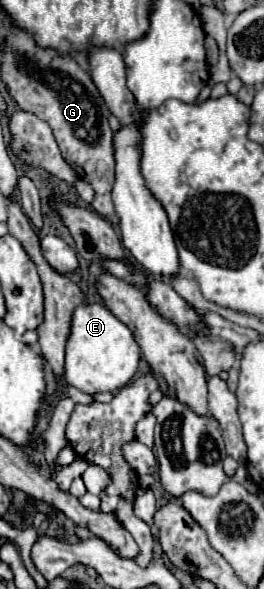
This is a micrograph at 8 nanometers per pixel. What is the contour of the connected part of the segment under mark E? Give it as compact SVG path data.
M99 303L79 305L73 313L71 335L65 353L65 381L83 393L117 391L127 385L139 367L139 345L129 327Z

